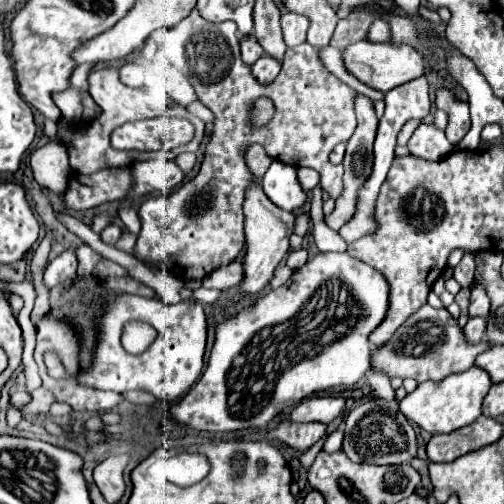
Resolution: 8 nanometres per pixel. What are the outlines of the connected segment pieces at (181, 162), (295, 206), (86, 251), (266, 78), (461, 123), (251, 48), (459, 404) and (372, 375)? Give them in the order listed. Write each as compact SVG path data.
M185 152L185 154L179 154L175 162L177 162L177 166L179 166L185 174L189 174L189 172L193 170L193 166L195 166L195 160L197 160L195 154L187 154L187 152Z
M273 160L265 176L261 178L261 186L269 200L287 212L295 212L307 202L307 192L297 180L297 168L291 164Z
M83 244L79 250L77 250L77 260L79 260L79 270L77 274L91 274L95 270L95 264L99 260L103 260L103 256L99 252L95 252L91 246Z
M261 56L261 58L251 66L251 70L253 70L253 76L255 76L259 82L267 84L267 82L275 80L275 76L277 76L279 70L281 70L281 64L279 64L279 60L271 60L271 56Z
M439 90L437 92L437 108L445 110L449 114L449 124L445 128L445 134L449 138L449 142L455 146L469 130L471 126L471 116L469 116L469 106L465 102L459 102L453 98L453 94L449 90Z
M253 34L241 38L241 56L243 56L245 64L251 66L261 54L265 54L265 52L263 52L263 48L259 48L259 42L255 40Z
M473 366L467 372L447 376L443 382L419 384L415 392L407 394L401 400L399 408L421 430L429 434L449 434L453 430L459 430L475 422L481 416L481 402L483 402L483 396L487 396L489 388L491 388L491 378L487 376L487 372Z
M371 368L366 375L369 385L375 393L385 400L393 400L395 391L390 386L390 378L382 371Z

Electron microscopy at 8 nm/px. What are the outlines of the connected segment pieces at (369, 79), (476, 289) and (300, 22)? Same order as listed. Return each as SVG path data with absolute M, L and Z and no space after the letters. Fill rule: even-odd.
M361 40L357 44L351 44L343 50L343 64L347 68L349 74L353 74L359 82L367 84L369 88L375 88L379 92L389 92L409 80L415 80L419 76L423 76L425 72L425 62L423 62L423 56L407 46L407 44L401 44L401 46L395 46L391 42L385 42L385 44L373 44L373 42L367 42L367 40Z
M475 280L471 286L471 304L469 304L469 316L487 316L491 308L491 300L485 292L485 288Z
M285 12L281 16L281 30L287 46L297 46L305 42L307 34L307 16L299 16L295 12Z

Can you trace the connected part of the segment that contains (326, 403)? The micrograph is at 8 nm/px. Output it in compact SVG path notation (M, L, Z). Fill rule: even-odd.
M313 396L299 402L293 412L287 416L291 422L325 422L329 424L335 420L343 410L345 398L335 396Z

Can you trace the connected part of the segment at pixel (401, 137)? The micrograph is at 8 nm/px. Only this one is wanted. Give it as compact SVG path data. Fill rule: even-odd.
M410 119L408 120L397 136L397 144L401 146L407 145L409 139L411 138L415 128L421 124L421 120Z

